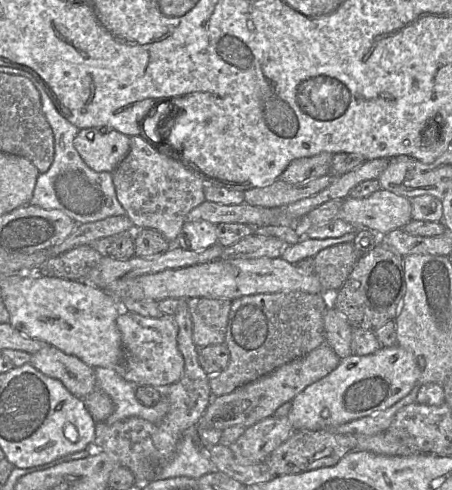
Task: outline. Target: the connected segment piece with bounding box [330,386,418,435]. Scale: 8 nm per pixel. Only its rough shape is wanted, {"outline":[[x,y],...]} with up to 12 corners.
{"outline":[[418,386],[390,408],[330,429],[344,434],[387,431],[395,414],[416,402]]}

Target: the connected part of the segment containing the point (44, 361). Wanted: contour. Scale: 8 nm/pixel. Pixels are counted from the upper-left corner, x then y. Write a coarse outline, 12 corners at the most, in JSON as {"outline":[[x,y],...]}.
{"outline":[[53,346],[29,363],[79,399],[97,388],[95,368]]}

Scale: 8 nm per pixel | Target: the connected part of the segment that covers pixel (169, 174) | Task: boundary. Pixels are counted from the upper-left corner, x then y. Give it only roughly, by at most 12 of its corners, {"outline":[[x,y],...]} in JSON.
{"outline":[[140,135],[111,174],[134,229],[175,244],[204,180]]}

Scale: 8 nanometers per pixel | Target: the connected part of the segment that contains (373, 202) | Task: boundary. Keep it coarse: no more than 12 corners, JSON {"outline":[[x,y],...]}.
{"outline":[[381,188],[343,199],[338,218],[380,236],[412,220],[409,198]]}

